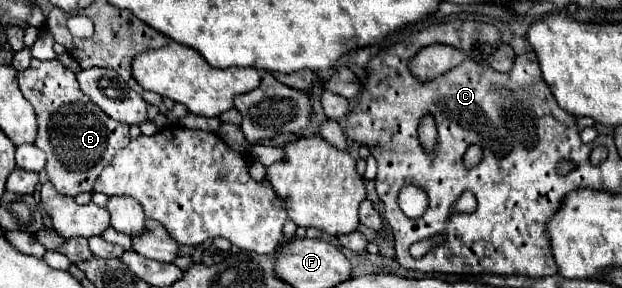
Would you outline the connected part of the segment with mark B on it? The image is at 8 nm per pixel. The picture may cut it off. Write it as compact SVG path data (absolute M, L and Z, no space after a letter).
M31 59L31 65L17 73L19 89L23 97L33 105L37 113L37 139L35 145L47 155L47 175L55 189L63 195L79 195L83 191L93 191L93 185L111 157L127 147L129 125L113 121L107 117L75 81L75 73L63 67L57 59L39 61Z

